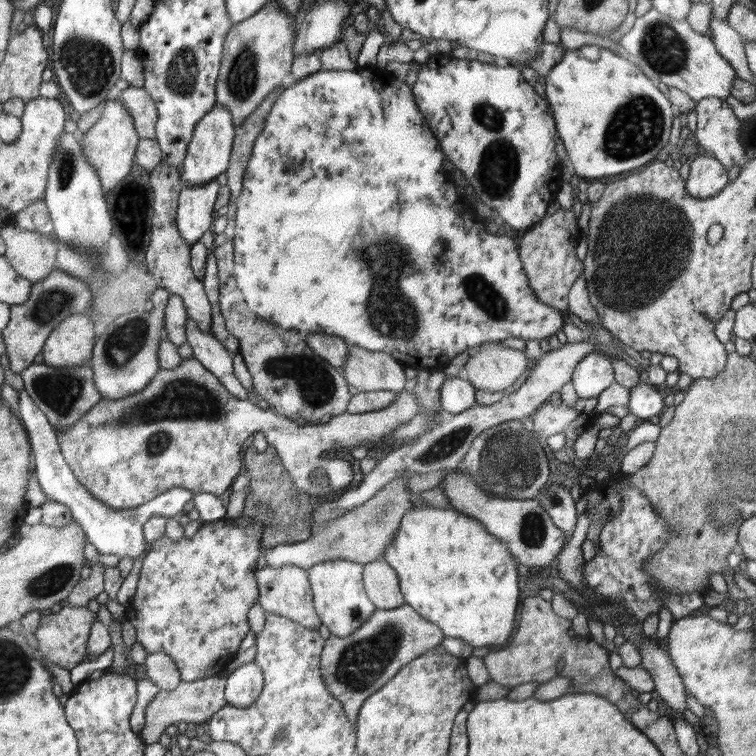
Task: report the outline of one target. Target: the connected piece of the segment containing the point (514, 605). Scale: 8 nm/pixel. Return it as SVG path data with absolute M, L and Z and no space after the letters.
M432 505L425 506L424 509L415 507L414 510L406 512L402 516L398 532L396 532L396 538L394 542L388 546L388 550L384 552L382 558L394 569L398 576L399 588L403 595L406 605L409 605L422 619L428 620L432 624L436 624L444 637L456 638L462 640L473 648L498 648L507 644L508 638L512 636L514 632L514 620L516 620L516 610L518 610L518 600L520 600L520 586L518 586L518 572L516 564L514 564L513 557L510 552L504 548L504 544L491 535L483 524L480 524L474 517L470 517L466 514L453 509L445 509L434 507Z

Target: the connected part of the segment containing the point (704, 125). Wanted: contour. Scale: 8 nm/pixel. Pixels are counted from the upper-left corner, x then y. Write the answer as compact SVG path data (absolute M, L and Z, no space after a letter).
M716 97L703 98L696 102L695 111L698 128L692 136L693 141L704 148L706 155L714 156L725 167L727 173L732 166L743 168L748 159L746 159L746 150L739 140L739 120L726 100Z

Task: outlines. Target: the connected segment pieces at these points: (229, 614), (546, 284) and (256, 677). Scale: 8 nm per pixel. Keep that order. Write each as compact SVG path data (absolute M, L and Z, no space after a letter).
M224 518L212 521L211 523L204 523L192 538L186 538L184 536L174 541L164 534L162 537L158 537L158 539L150 543L150 551L146 554L146 557L141 563L142 568L136 594L134 594L134 598L130 603L126 605L128 612L127 620L136 630L137 643L142 645L142 648L144 648L148 655L162 652L174 660L174 664L176 664L176 668L178 668L178 672L180 672L182 681L192 682L193 680L208 678L222 672L228 662L235 657L240 643L247 636L248 630L251 629L250 625L248 625L247 616L250 608L256 605L259 600L256 574L259 572L258 558L260 558L260 539L263 532L264 526L258 521L250 521L246 527L240 527L240 525L234 523L232 519Z
M558 209L552 215L546 215L538 225L522 232L522 240L518 242L519 258L524 272L530 282L530 288L542 303L552 305L557 310L566 311L568 295L574 281L583 274L583 264L576 257L576 246L582 238L577 225L577 217L572 209Z
M254 661L238 665L225 682L226 704L235 708L249 708L260 696L264 686L262 669Z

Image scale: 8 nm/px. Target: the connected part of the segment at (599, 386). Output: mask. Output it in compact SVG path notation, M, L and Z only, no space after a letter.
M603 353L588 354L576 365L571 381L578 398L598 398L614 384L612 362Z

